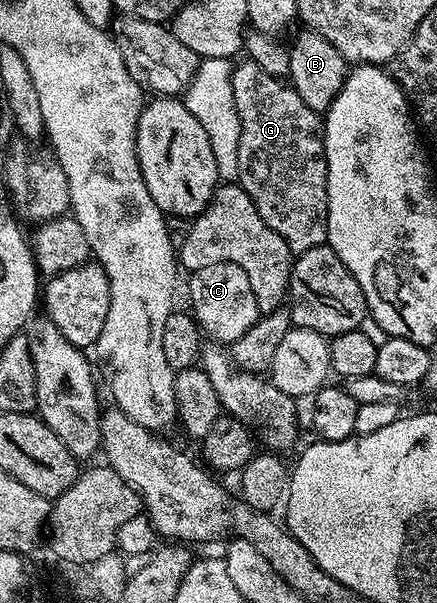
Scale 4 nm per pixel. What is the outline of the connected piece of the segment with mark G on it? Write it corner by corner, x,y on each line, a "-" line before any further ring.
243,59
231,76
233,103
241,123
241,143
237,143
237,171
240,185
253,199
261,219
277,231
298,255
327,244
327,156
323,142
324,118
301,100
301,95
284,78
269,75
257,63

